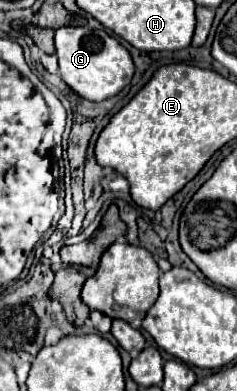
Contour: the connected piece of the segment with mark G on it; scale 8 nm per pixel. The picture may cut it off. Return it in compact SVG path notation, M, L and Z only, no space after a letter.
M62 27L56 29L56 55L60 61L60 75L66 85L80 97L90 101L104 101L124 89L134 73L134 63L126 47L122 47L104 29L90 27Z

